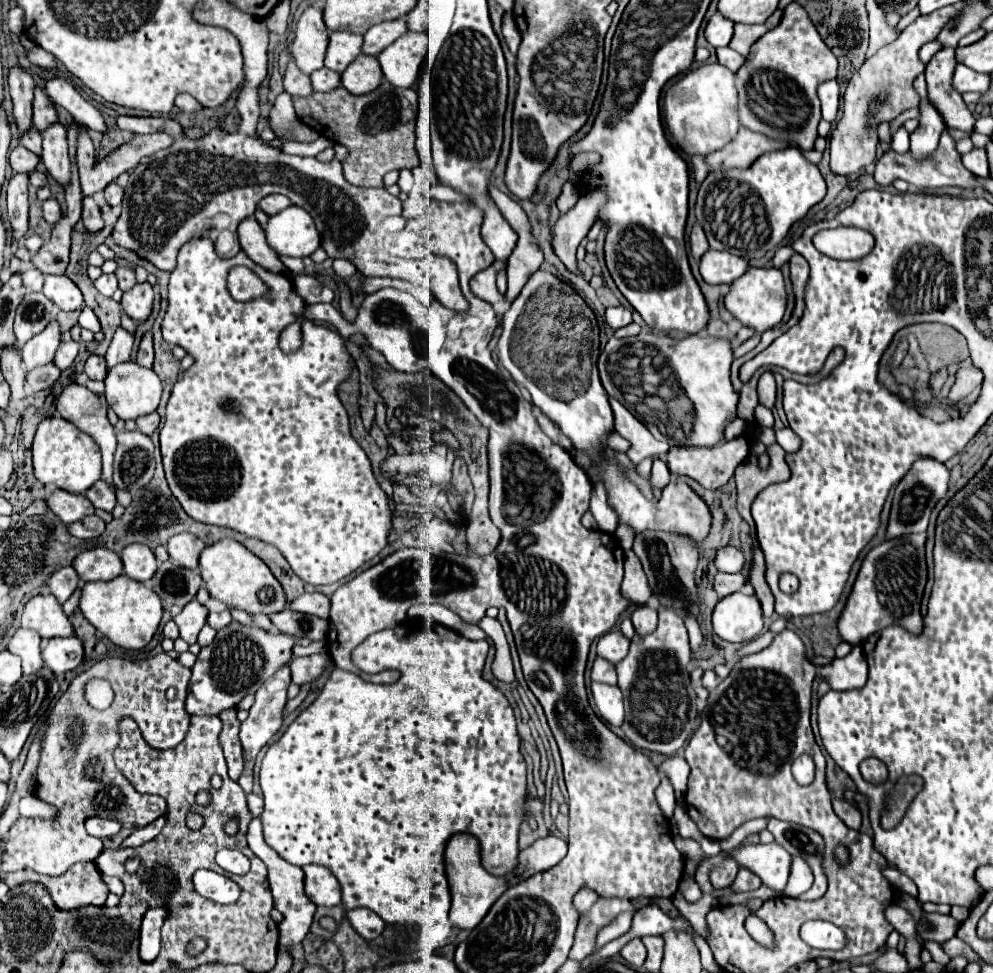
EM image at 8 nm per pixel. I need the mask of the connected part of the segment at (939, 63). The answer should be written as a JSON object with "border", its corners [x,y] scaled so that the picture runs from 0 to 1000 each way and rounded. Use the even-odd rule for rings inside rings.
{"border":[[[948,49],[934,66],[934,92],[936,105],[948,115],[948,121],[956,132],[966,132],[970,136],[978,134],[982,127],[980,115],[970,105],[968,97],[960,90],[960,74],[964,68],[962,49]]]}

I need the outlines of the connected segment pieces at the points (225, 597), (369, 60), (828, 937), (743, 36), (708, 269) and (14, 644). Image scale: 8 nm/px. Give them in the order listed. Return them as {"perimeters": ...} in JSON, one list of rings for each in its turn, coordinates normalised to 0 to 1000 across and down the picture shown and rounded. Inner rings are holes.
{"perimeters":[[[[225,553],[208,561],[200,571],[200,590],[206,596],[206,604],[212,615],[223,617],[229,625],[241,625],[251,631],[275,631],[283,629],[289,623],[287,608],[275,588],[265,580],[263,573],[253,569],[245,559]]],[[[362,55],[343,76],[343,86],[353,97],[360,97],[360,99],[376,95],[384,86],[384,82],[386,82],[386,74],[380,60],[368,58],[368,55]]],[[[811,948],[807,952],[807,964],[819,974],[831,976],[849,976],[853,970],[853,962],[847,954],[835,948]]],[[[780,10],[780,12],[774,16],[774,21],[768,23],[768,25],[758,25],[758,27],[740,25],[740,35],[738,35],[738,41],[736,41],[734,47],[736,47],[738,51],[742,51],[744,55],[752,58],[754,51],[756,51],[756,47],[758,47],[770,33],[774,33],[776,29],[780,29],[780,27],[784,25],[787,16],[789,16],[789,10]]],[[[712,257],[706,265],[704,277],[712,292],[736,292],[754,275],[752,267],[736,259]]],[[[17,647],[9,660],[9,670],[21,674],[23,678],[23,693],[31,693],[43,687],[43,678],[39,672],[39,652],[33,647]]]]}

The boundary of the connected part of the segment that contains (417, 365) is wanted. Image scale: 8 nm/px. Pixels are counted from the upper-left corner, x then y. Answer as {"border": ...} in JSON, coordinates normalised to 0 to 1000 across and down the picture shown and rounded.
{"border":[[[384,296],[370,302],[362,314],[360,339],[370,347],[370,351],[382,360],[388,370],[402,382],[424,382],[430,380],[430,341],[426,337],[430,317],[424,314],[412,300],[398,296]]]}

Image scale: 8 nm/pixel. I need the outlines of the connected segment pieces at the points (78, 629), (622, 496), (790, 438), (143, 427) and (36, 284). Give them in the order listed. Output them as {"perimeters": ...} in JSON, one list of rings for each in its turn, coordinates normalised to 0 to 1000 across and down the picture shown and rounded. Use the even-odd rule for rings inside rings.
{"perimeters":[[[[78,627],[72,635],[72,641],[74,641],[74,645],[76,645],[76,652],[80,654],[80,658],[84,660],[84,666],[86,666],[86,678],[84,680],[88,680],[90,676],[92,676],[92,670],[94,670],[94,664],[96,664],[96,660],[98,660],[98,656],[96,656],[96,645],[84,635],[84,631]]],[[[541,277],[533,290],[527,294],[525,302],[519,306],[515,317],[507,325],[507,343],[503,347],[503,372],[513,380],[517,391],[525,397],[529,397],[535,405],[535,413],[545,419],[545,423],[575,452],[575,456],[589,465],[595,471],[595,479],[605,487],[605,493],[611,502],[613,520],[621,526],[623,539],[635,541],[641,549],[650,545],[666,545],[666,547],[678,547],[684,551],[692,551],[698,555],[702,563],[706,563],[708,555],[714,549],[716,543],[716,524],[712,516],[690,495],[676,493],[670,502],[664,514],[652,514],[650,508],[644,504],[639,495],[633,493],[631,483],[617,471],[615,460],[611,458],[611,450],[615,448],[617,440],[617,423],[611,411],[611,403],[603,391],[601,382],[601,368],[603,368],[603,337],[601,327],[597,319],[591,314],[591,310],[567,288],[563,288],[559,282]]],[[[793,438],[782,444],[782,456],[791,460],[791,465],[803,465],[807,460],[807,450],[803,450],[803,446],[797,444],[797,440]]],[[[158,423],[138,430],[138,440],[140,440],[144,446],[148,446],[148,448],[152,448],[158,438],[160,438],[160,425],[158,425]]],[[[29,275],[27,280],[23,280],[23,294],[29,298],[29,300],[41,300],[43,296],[43,282],[37,280],[37,275]]]]}

